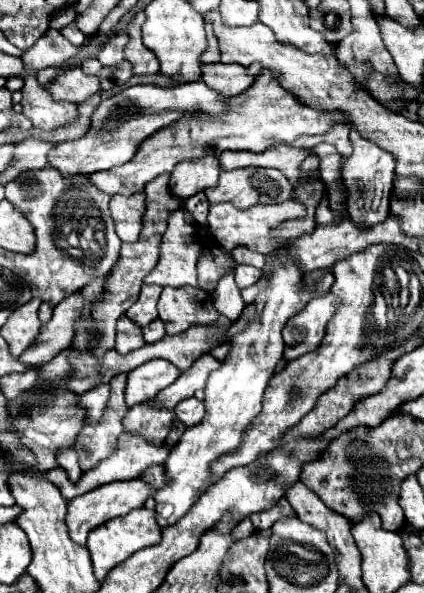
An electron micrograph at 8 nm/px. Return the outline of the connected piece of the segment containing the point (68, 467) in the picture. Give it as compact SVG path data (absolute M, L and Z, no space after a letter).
M72 445L72 447L64 447L64 449L60 449L58 455L56 455L56 459L58 459L58 465L68 473L70 481L76 483L76 481L80 479L82 471L80 471L80 467L78 467L78 453L76 453L74 445Z

